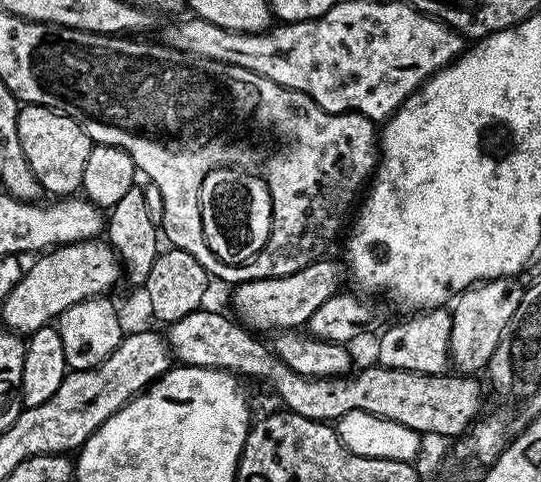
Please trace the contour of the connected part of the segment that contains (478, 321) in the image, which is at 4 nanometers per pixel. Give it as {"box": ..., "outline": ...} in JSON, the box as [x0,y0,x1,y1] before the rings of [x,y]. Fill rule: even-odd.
{"box":[450,277,525,375],"outline":[[[499,277],[493,281],[477,281],[469,289],[455,298],[451,306],[452,326],[450,327],[450,361],[456,365],[461,374],[476,375],[487,370],[490,359],[510,323],[518,303],[522,303],[525,291],[519,280],[510,277]]]}

